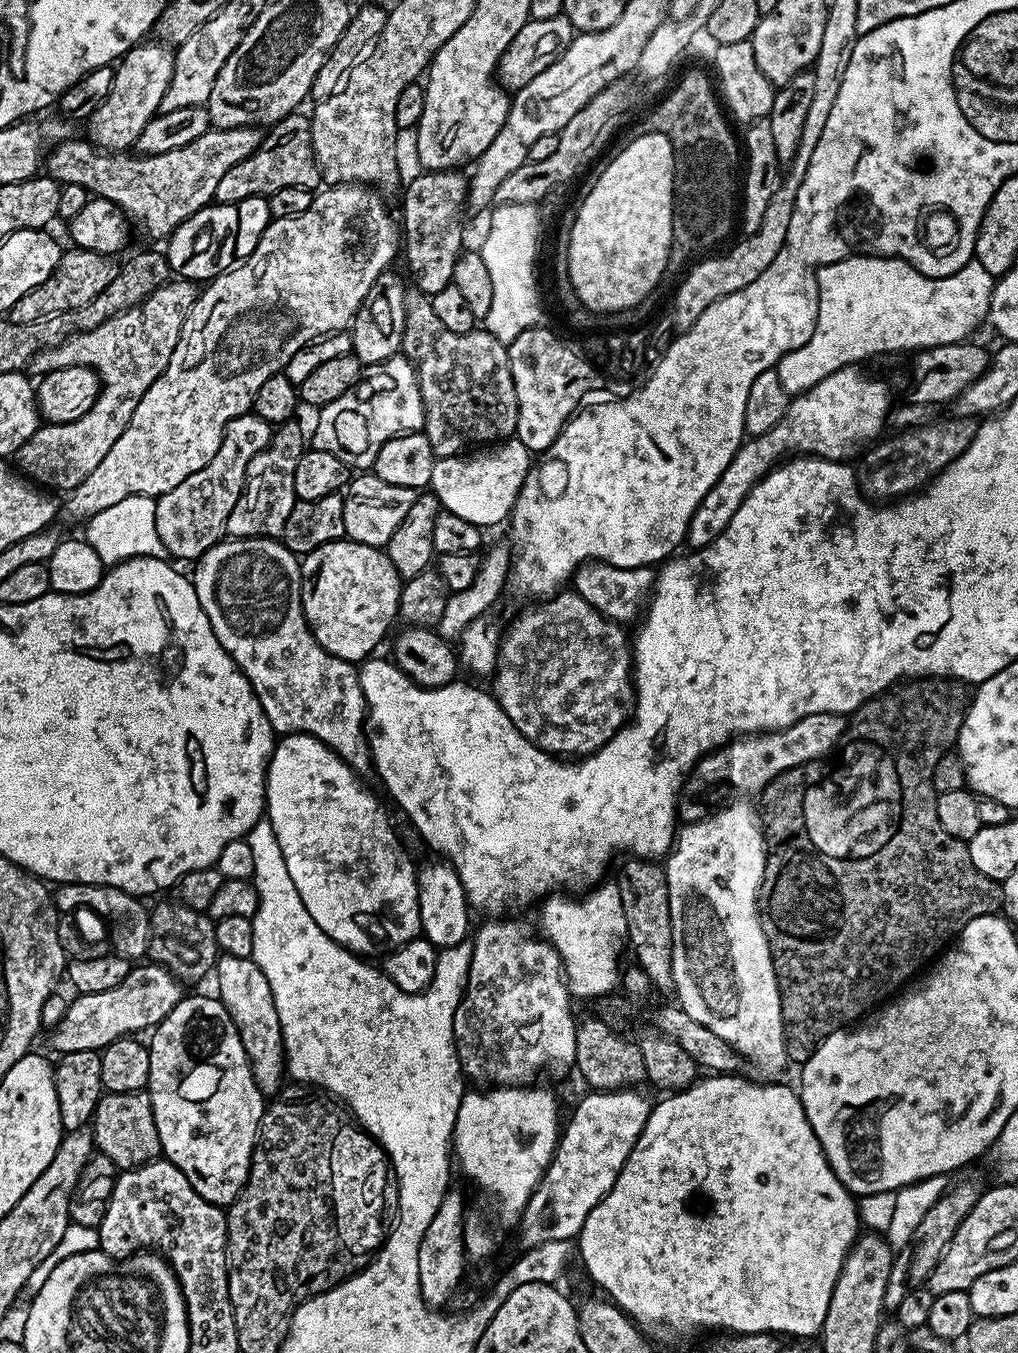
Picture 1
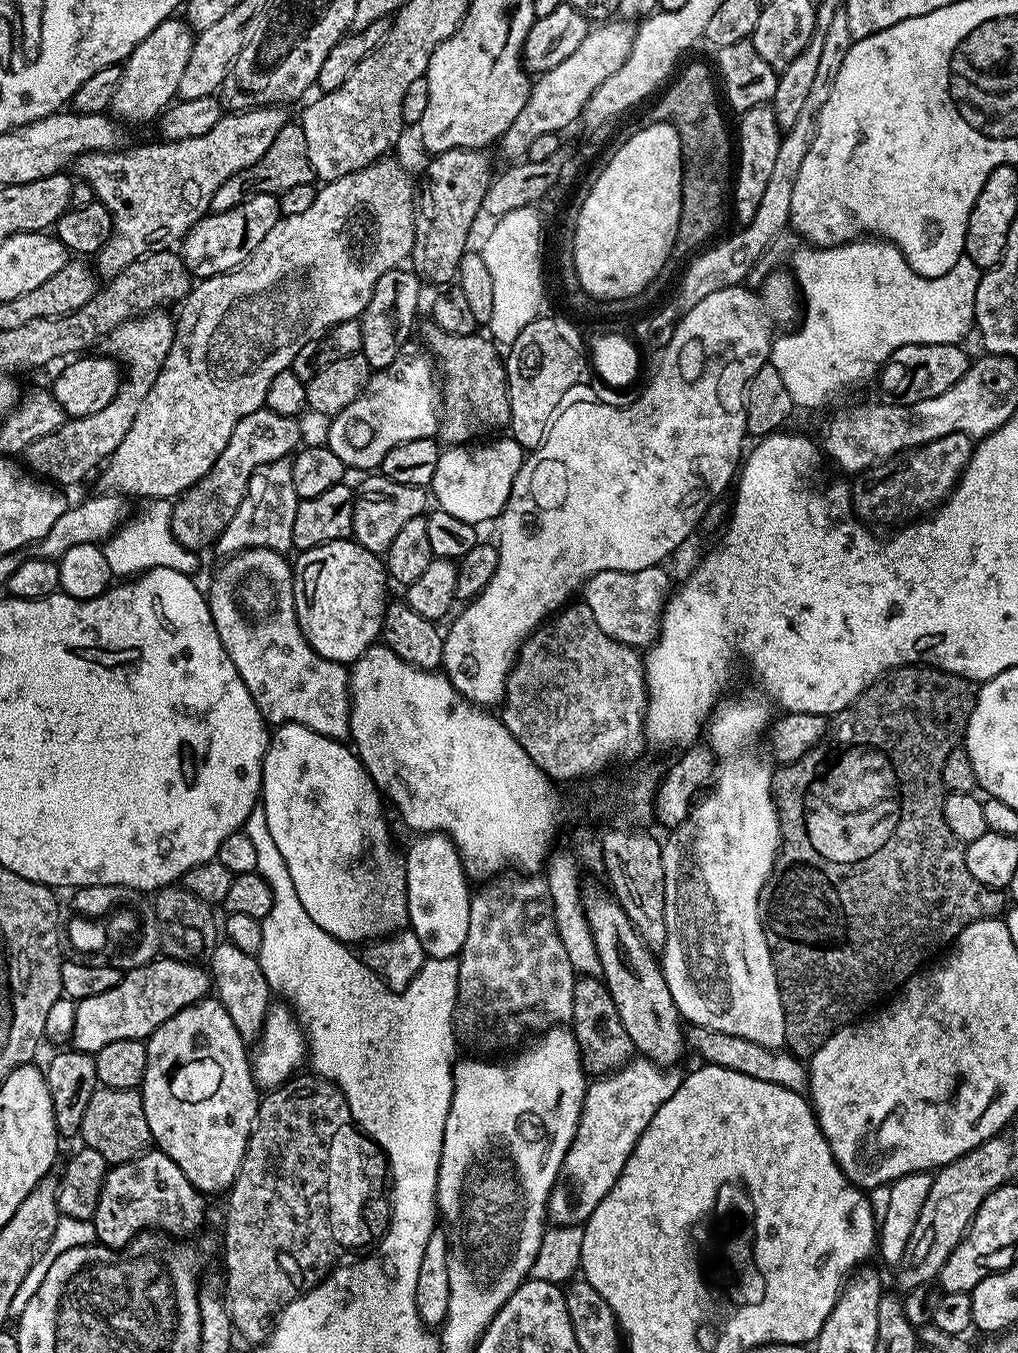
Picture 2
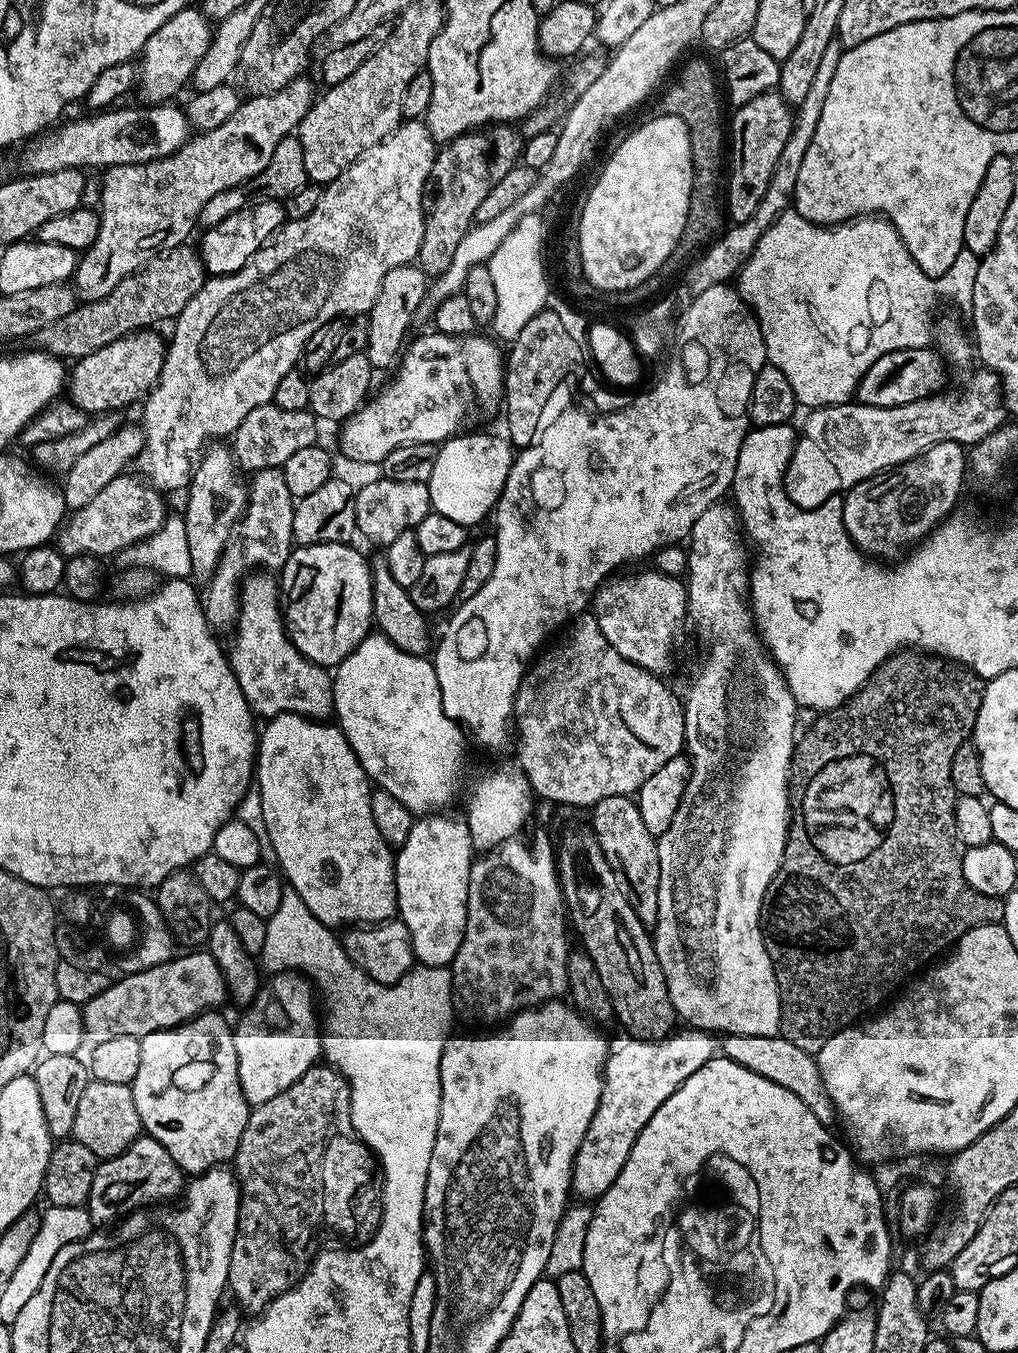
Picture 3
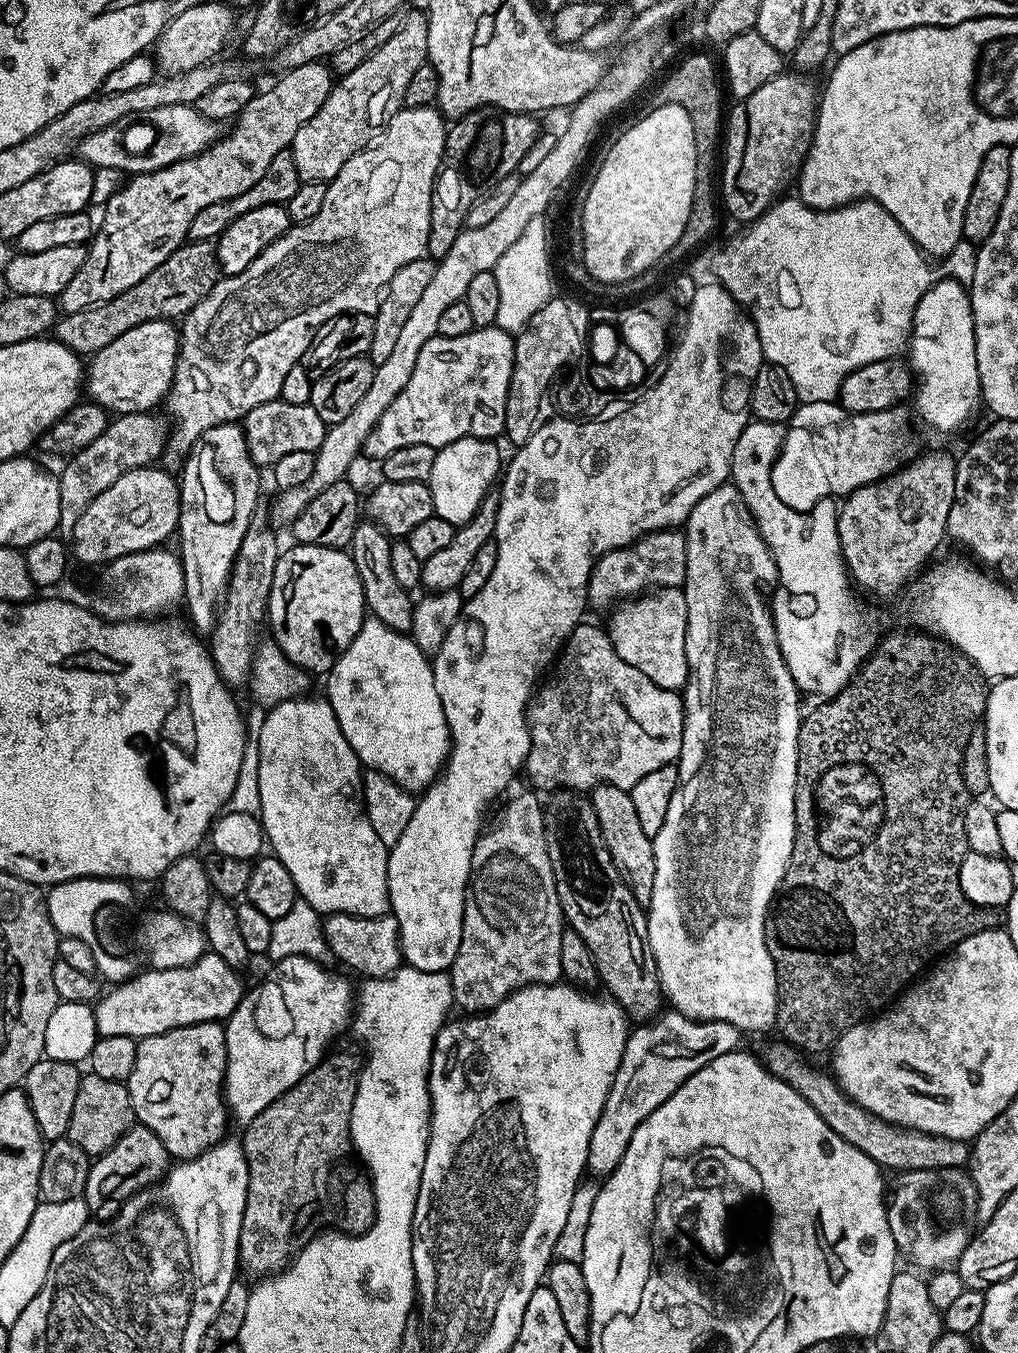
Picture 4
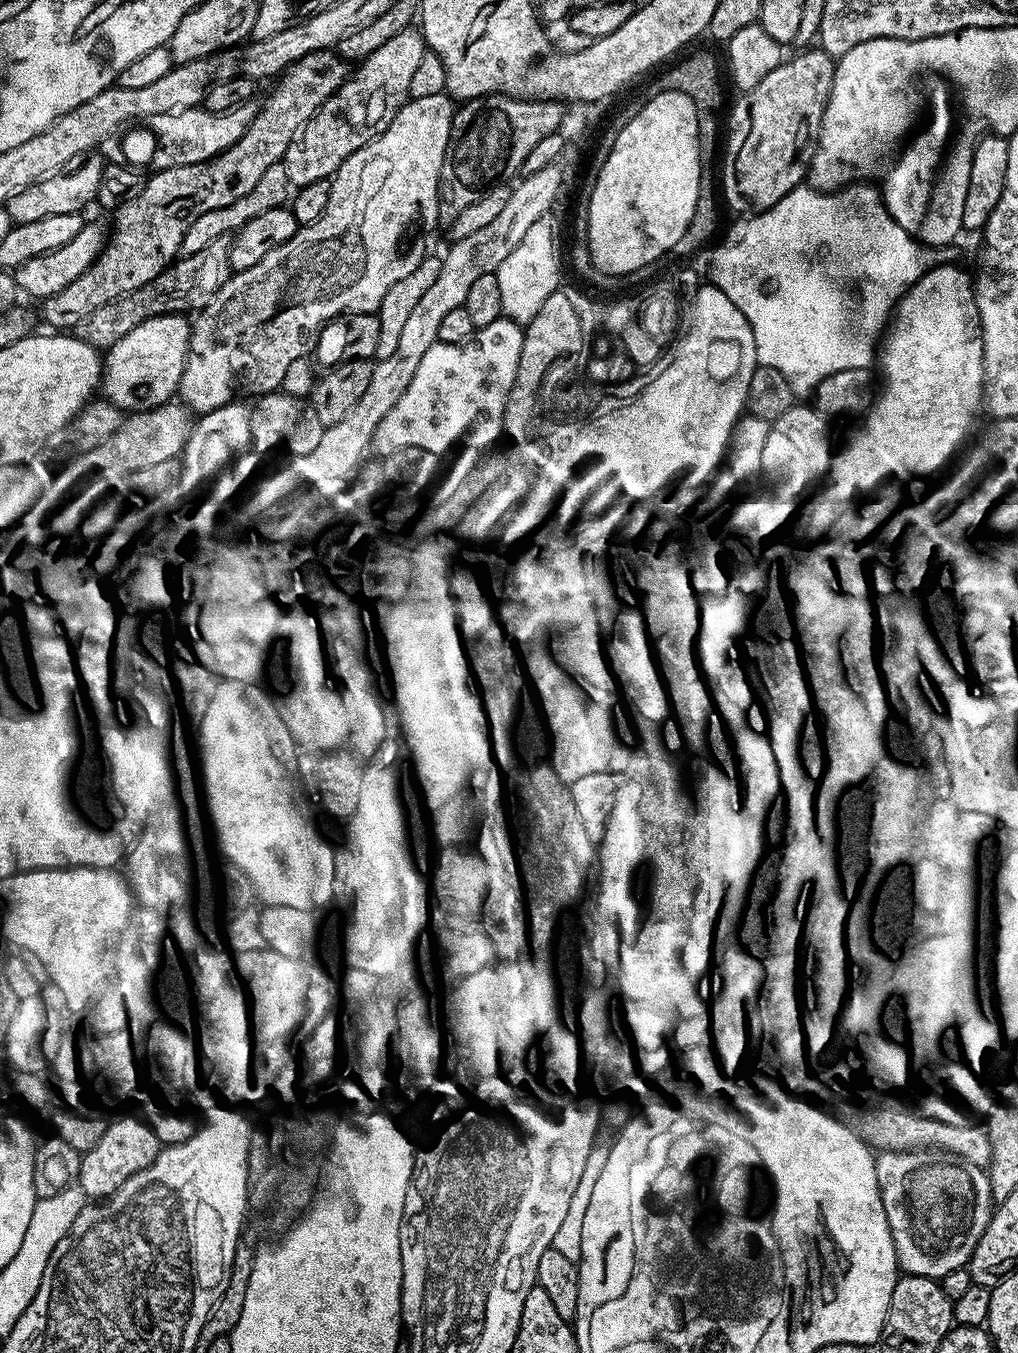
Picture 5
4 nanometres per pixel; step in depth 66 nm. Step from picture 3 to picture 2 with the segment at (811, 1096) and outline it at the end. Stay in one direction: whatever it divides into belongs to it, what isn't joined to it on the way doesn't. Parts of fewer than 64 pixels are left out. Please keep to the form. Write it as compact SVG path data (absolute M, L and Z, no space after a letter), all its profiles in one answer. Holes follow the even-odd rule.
M689 1027L686 1032L686 1044L701 1056L704 1064L722 1066L726 1070L738 1070L738 1074L750 1074L762 1082L774 1082L786 1090L803 1093L808 1086L808 1069L801 1057L792 1055L787 1050L758 1046L750 1038L738 1038L738 1034L726 1034L722 1030Z

